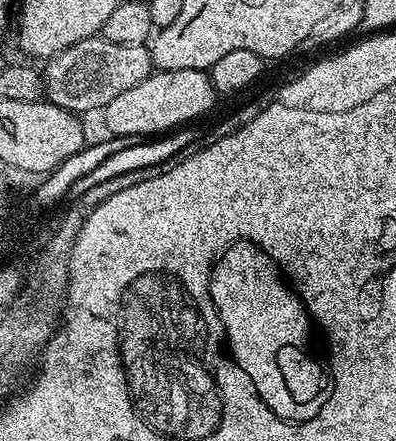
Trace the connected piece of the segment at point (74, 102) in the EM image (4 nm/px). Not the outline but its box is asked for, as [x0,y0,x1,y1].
[44,37,152,112]

